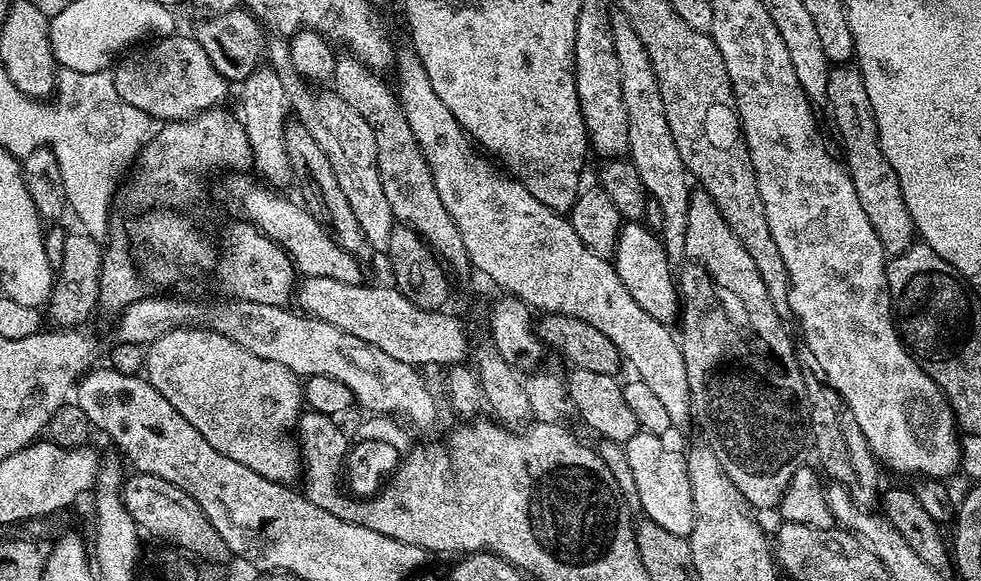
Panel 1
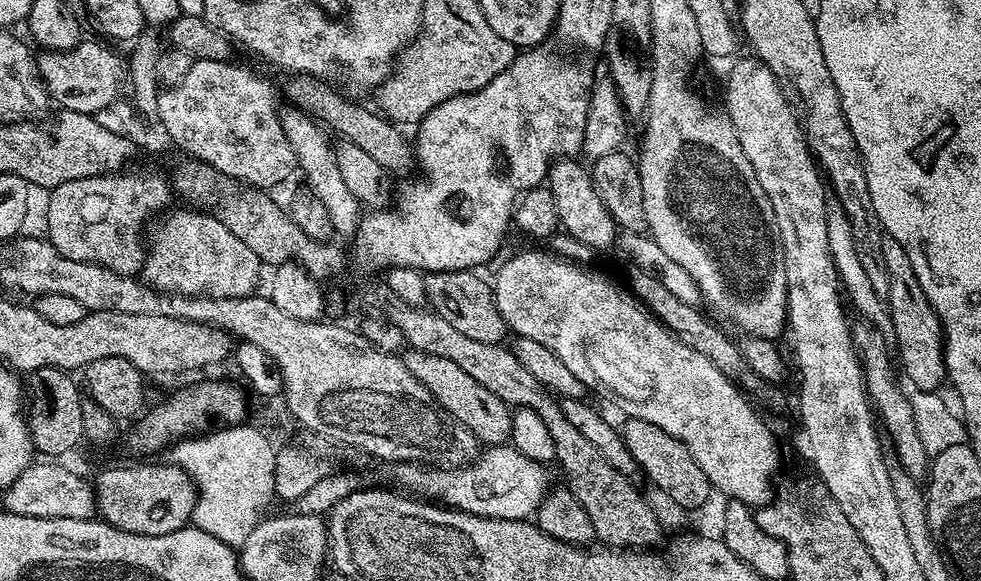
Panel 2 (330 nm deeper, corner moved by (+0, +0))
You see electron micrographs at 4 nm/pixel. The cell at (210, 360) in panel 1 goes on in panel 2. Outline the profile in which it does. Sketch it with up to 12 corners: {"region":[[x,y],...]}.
{"region":[[169,211],[143,283],[165,294],[253,295],[254,250],[218,218]]}

